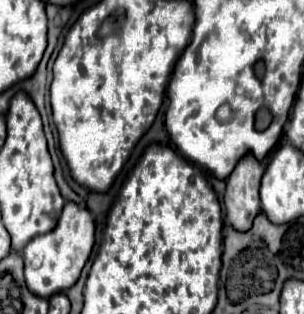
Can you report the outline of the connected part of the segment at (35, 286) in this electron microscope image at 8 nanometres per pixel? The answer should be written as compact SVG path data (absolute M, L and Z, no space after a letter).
M67 202L55 230L33 238L23 250L27 288L39 298L51 298L53 294L69 290L79 280L81 270L91 256L93 242L95 242L95 222L91 212L73 202Z

